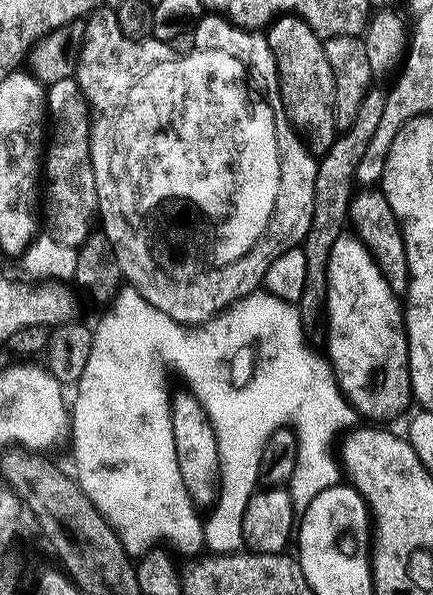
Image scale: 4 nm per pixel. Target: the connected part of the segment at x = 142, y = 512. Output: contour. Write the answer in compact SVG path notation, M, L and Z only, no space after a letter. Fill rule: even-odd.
M130 287L119 289L118 293L115 294L114 300L110 302L109 309L111 309L111 313L104 317L103 323L98 328L94 328L93 347L89 351L89 364L85 367L85 375L81 375L80 379L83 382L83 405L91 405L91 449L95 449L95 473L91 473L91 496L89 499L95 497L97 511L115 529L115 533L121 539L128 557L138 559L144 553L148 553L149 550L156 548L158 541L165 536L165 531L173 527L173 485L175 485L175 481L171 483L171 459L169 459L169 455L175 448L173 447L171 403L168 390L163 390L163 379L159 375L159 365L155 362L155 353L168 357L179 368L180 375L187 380L186 388L199 400L201 407L205 407L209 419L213 423L213 431L217 439L217 447L219 448L219 484L221 485L224 481L227 481L227 493L235 493L235 497L239 497L239 493L243 493L243 497L251 497L251 494L256 492L257 482L259 481L261 451L265 447L269 435L273 435L273 431L284 427L294 429L299 440L297 467L295 468L293 478L293 496L296 510L302 511L307 509L309 503L313 503L313 499L317 499L317 495L321 495L321 491L340 484L341 477L339 477L339 471L341 473L341 465L337 460L335 436L342 429L348 428L347 430L350 430L352 428L350 425L357 421L357 414L354 407L348 403L343 392L339 389L339 384L335 382L335 374L332 373L330 364L321 357L319 359L313 354L316 352L309 348L306 339L303 337L298 308L292 302L283 301L281 298L275 297L271 292L265 291L261 297L255 295L253 301L247 298L247 307L245 309L239 309L237 313L233 311L233 315L231 315L231 308L229 307L229 315L224 315L223 312L220 312L212 317L210 321L202 322L192 331L188 331L178 321L172 320L167 313L162 313L160 309L150 305L137 290ZM249 305L253 305L255 309L249 311Z

